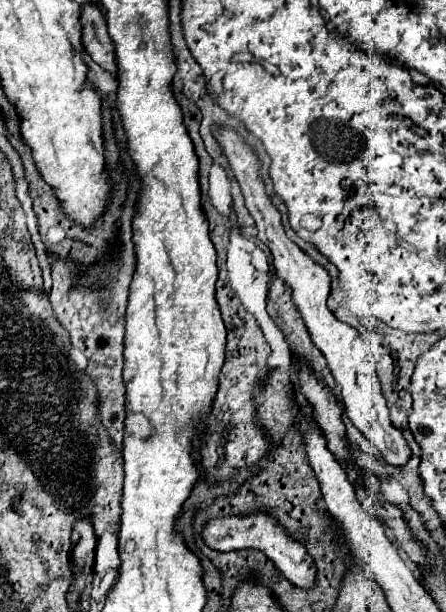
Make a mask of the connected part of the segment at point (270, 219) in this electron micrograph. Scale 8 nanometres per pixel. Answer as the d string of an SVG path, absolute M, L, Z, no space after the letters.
M214 129L218 141L222 143L230 167L234 171L234 177L238 179L244 199L246 199L246 207L250 211L250 215L256 221L256 229L258 229L258 239L262 243L266 243L272 251L272 259L274 259L274 267L276 267L276 275L282 277L290 287L292 287L292 301L298 307L304 325L310 331L312 343L324 353L328 367L340 387L340 395L342 401L346 405L346 415L348 419L362 431L362 435L372 441L380 453L384 455L384 461L400 467L408 461L410 457L410 449L406 445L406 441L402 439L402 433L398 429L392 427L390 419L388 419L388 407L386 407L386 399L380 391L380 381L376 377L376 369L374 369L374 361L368 359L364 343L358 335L356 329L352 329L350 325L338 321L332 311L328 309L326 301L330 295L330 275L324 267L320 267L318 263L314 263L294 241L290 241L282 229L280 223L280 213L272 207L270 197L264 191L264 185L258 177L258 159L252 153L250 147L246 147L242 143L242 139L232 131L232 129Z

